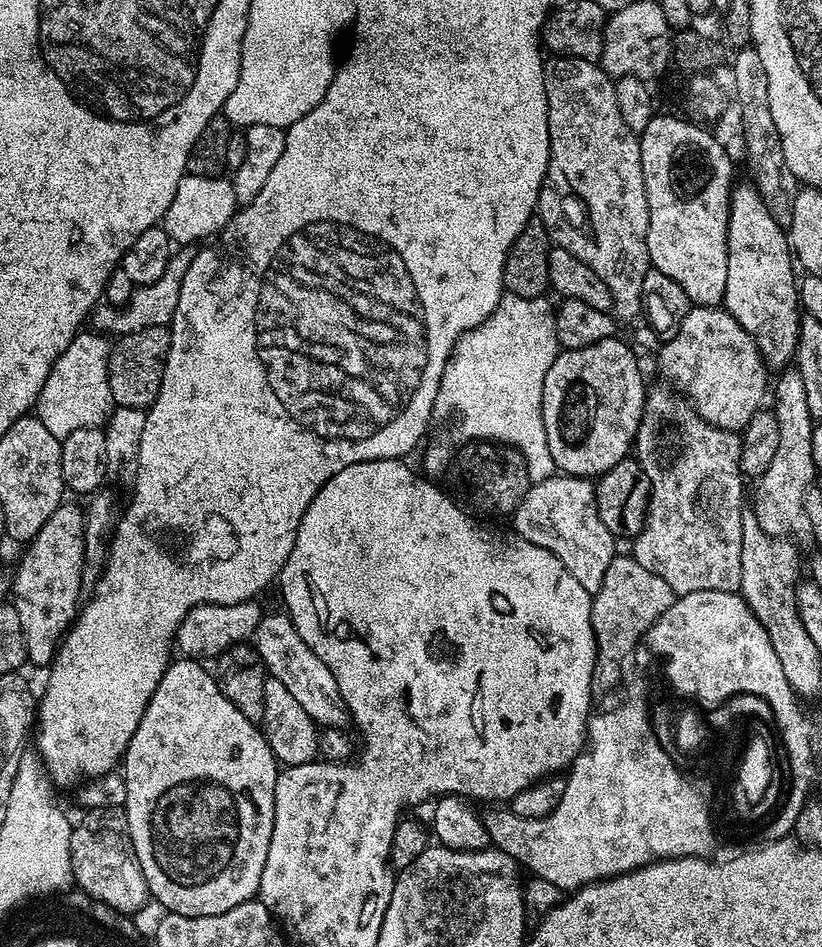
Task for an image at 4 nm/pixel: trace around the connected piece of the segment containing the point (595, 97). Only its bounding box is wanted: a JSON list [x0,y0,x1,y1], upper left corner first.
[536,56,650,321]

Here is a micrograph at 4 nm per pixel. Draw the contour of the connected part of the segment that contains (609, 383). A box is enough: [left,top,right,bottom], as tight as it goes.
[542,338,646,478]

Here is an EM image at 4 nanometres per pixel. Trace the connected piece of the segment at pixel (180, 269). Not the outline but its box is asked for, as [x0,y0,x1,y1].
[90,245,197,338]

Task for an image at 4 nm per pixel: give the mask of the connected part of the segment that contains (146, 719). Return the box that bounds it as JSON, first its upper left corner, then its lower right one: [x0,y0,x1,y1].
[122,658,278,916]

